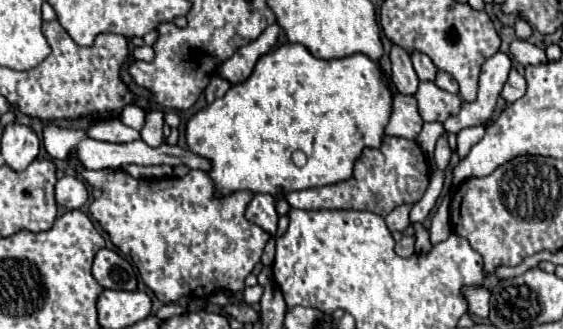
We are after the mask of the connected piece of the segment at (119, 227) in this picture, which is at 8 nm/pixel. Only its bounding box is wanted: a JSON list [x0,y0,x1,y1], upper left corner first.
[69,151,271,303]

